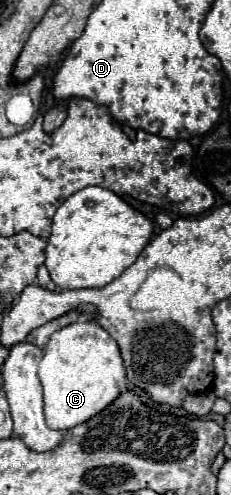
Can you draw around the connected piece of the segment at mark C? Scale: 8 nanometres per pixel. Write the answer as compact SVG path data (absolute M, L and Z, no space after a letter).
M76 321L56 331L38 365L38 377L44 387L44 417L50 429L72 429L106 405L110 405L126 385L126 371L116 341L96 321Z

